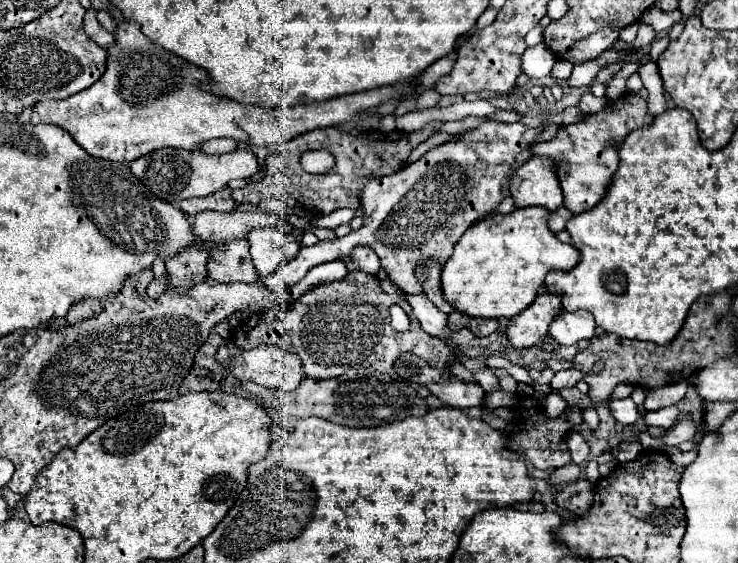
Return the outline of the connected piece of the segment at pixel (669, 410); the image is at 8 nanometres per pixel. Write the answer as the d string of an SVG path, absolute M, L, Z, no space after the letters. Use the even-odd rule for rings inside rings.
M670 405L670 407L664 407L664 409L656 409L656 411L650 411L644 415L644 423L646 425L658 425L658 427L664 427L664 429L670 429L676 419L678 419L678 407Z

